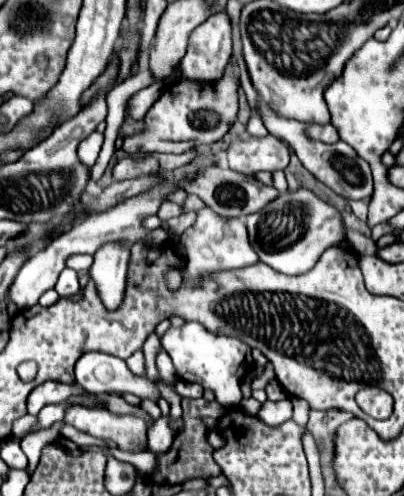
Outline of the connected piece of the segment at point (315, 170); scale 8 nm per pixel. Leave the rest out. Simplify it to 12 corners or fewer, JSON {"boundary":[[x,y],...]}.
{"boundary":[[260,114],[270,134],[344,200],[372,196],[372,174],[346,142],[304,136],[308,124]]}

